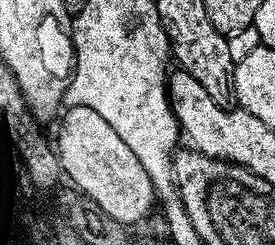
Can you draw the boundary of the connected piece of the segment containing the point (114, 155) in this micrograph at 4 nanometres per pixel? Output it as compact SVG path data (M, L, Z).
M68 106L61 115L56 151L61 171L111 221L122 226L144 219L156 206L153 184L138 156L94 108Z

